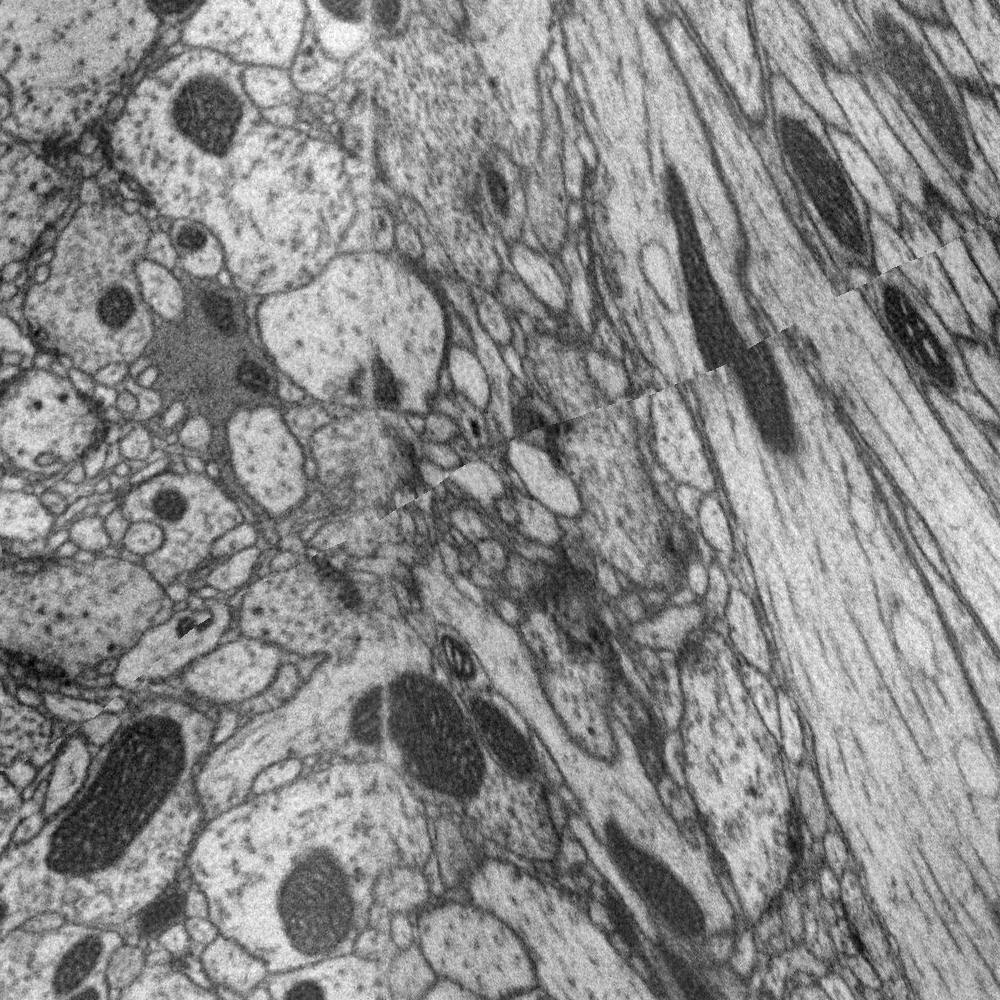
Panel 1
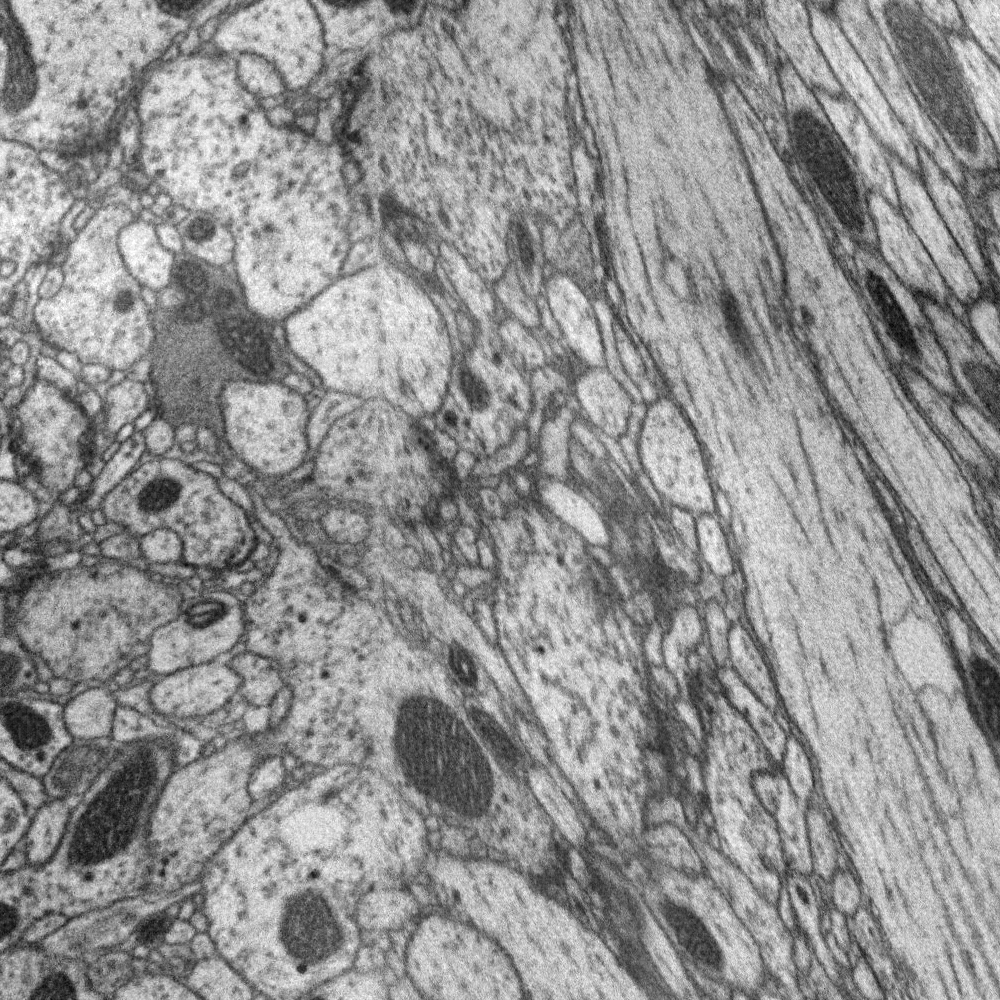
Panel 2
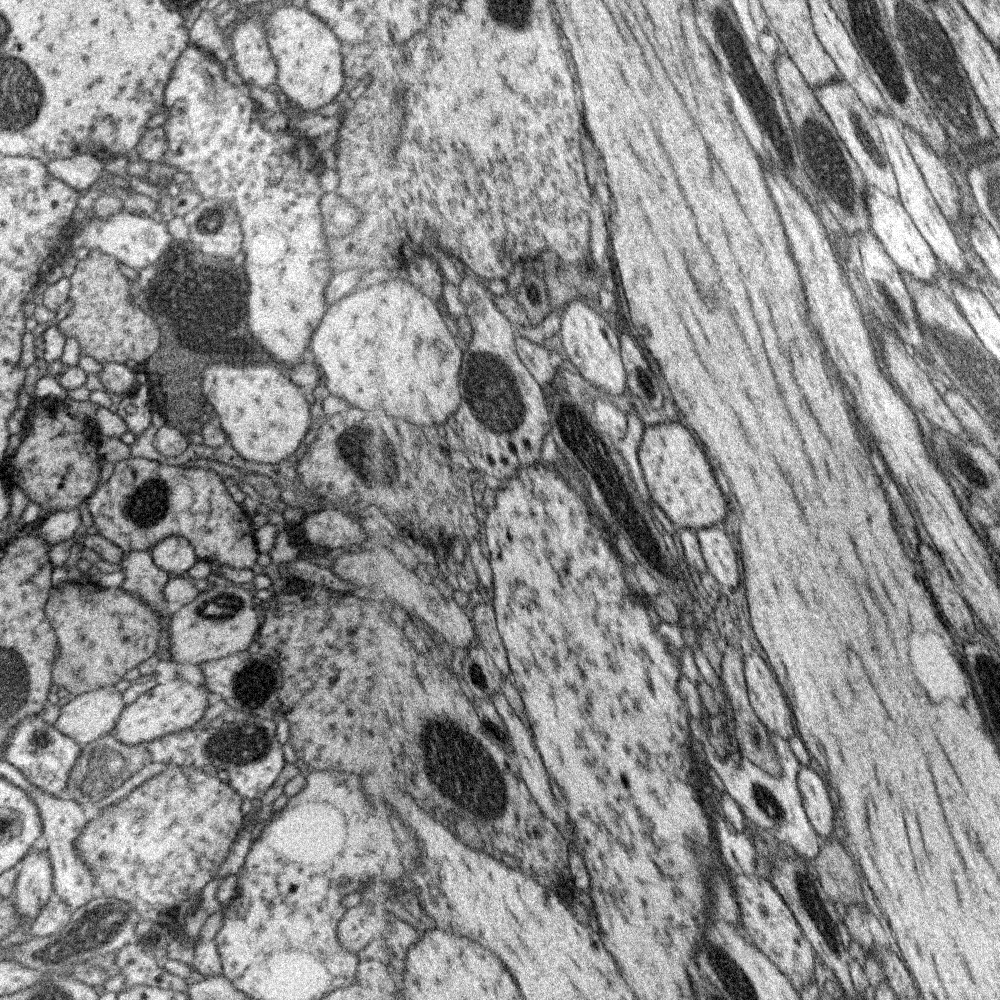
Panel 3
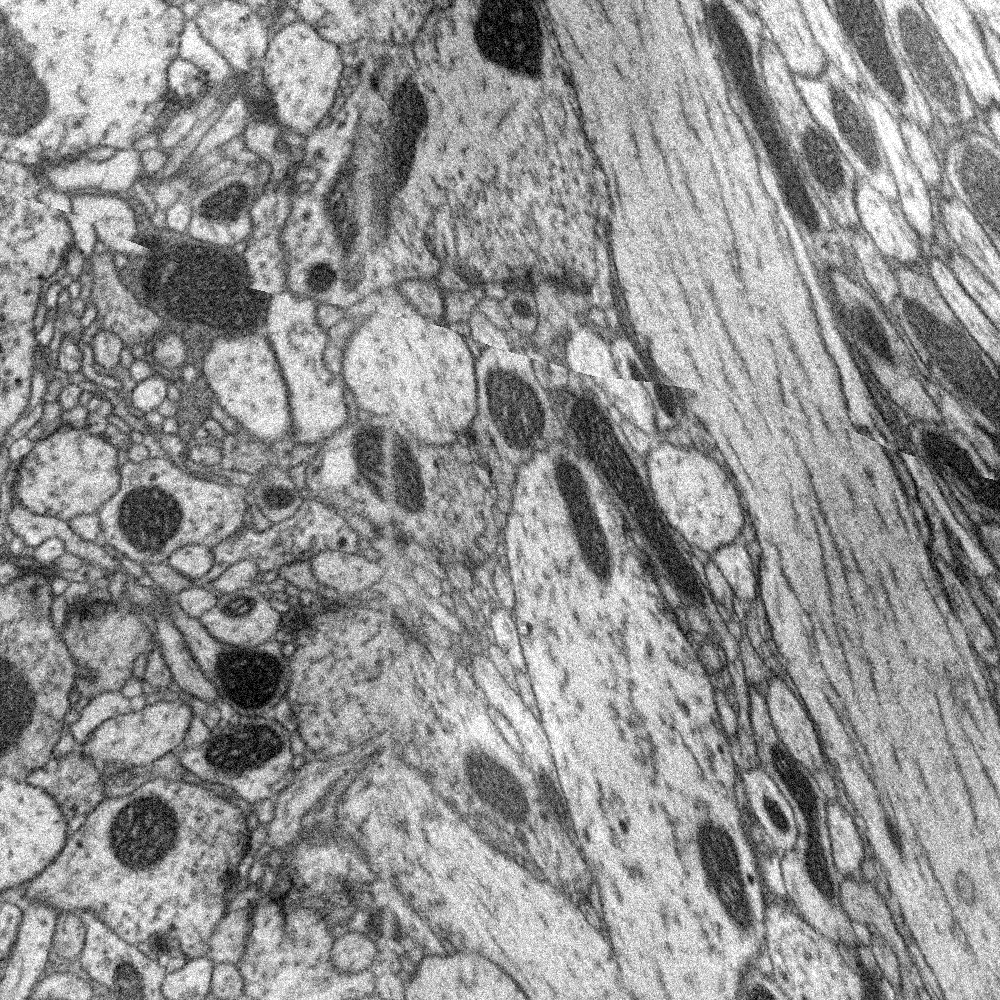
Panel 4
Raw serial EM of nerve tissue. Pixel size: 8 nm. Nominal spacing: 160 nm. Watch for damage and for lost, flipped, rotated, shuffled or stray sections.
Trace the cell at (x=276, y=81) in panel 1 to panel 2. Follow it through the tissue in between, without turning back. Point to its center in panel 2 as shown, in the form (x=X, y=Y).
(x=257, y=76)

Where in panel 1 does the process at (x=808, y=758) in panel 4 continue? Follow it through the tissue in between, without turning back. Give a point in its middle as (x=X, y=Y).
(x=745, y=630)

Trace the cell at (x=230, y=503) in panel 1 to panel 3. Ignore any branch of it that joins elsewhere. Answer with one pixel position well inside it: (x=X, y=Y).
(x=145, y=501)

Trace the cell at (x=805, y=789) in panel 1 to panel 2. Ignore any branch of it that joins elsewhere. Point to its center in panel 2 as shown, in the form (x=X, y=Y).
(x=826, y=854)

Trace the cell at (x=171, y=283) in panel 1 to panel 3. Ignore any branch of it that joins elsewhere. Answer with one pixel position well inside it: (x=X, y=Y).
(x=136, y=242)

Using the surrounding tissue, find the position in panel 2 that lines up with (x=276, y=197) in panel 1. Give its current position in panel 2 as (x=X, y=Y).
(x=284, y=192)

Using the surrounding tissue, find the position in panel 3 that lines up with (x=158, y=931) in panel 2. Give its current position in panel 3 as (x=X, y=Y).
(x=158, y=931)

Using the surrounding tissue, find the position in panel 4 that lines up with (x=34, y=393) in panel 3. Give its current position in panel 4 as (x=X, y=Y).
(x=45, y=396)

